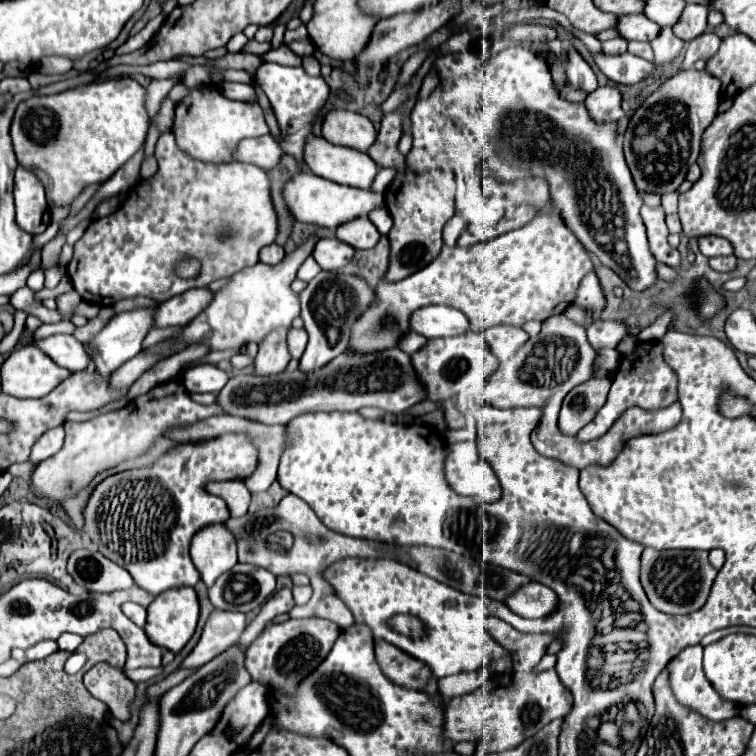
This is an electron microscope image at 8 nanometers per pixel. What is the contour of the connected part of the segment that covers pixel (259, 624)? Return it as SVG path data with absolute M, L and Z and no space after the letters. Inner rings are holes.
M289 588L279 590L273 598L267 600L267 604L261 608L261 612L257 614L257 618L255 618L253 622L249 622L247 630L245 630L245 632L241 634L241 638L239 638L239 648L245 650L245 648L263 632L263 628L265 628L277 614L289 612L293 606L295 606L295 602L293 602L291 590L289 590Z

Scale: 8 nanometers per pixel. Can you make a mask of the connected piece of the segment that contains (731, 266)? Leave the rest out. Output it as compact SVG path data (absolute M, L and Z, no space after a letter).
M729 256L729 258L711 258L709 266L717 272L733 272L737 268L737 258Z

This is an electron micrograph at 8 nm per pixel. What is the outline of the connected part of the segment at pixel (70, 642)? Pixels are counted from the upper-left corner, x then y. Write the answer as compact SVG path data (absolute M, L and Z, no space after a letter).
M61 634L61 636L57 638L57 644L59 644L61 650L75 652L75 648L79 646L79 640L81 640L81 638L77 638L77 642L75 642L75 634Z

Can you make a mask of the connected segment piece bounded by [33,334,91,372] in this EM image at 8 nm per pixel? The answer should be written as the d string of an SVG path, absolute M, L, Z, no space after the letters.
M53 334L45 340L35 340L33 344L41 348L47 356L51 356L59 366L65 366L71 372L85 370L91 362L83 344L69 334Z

